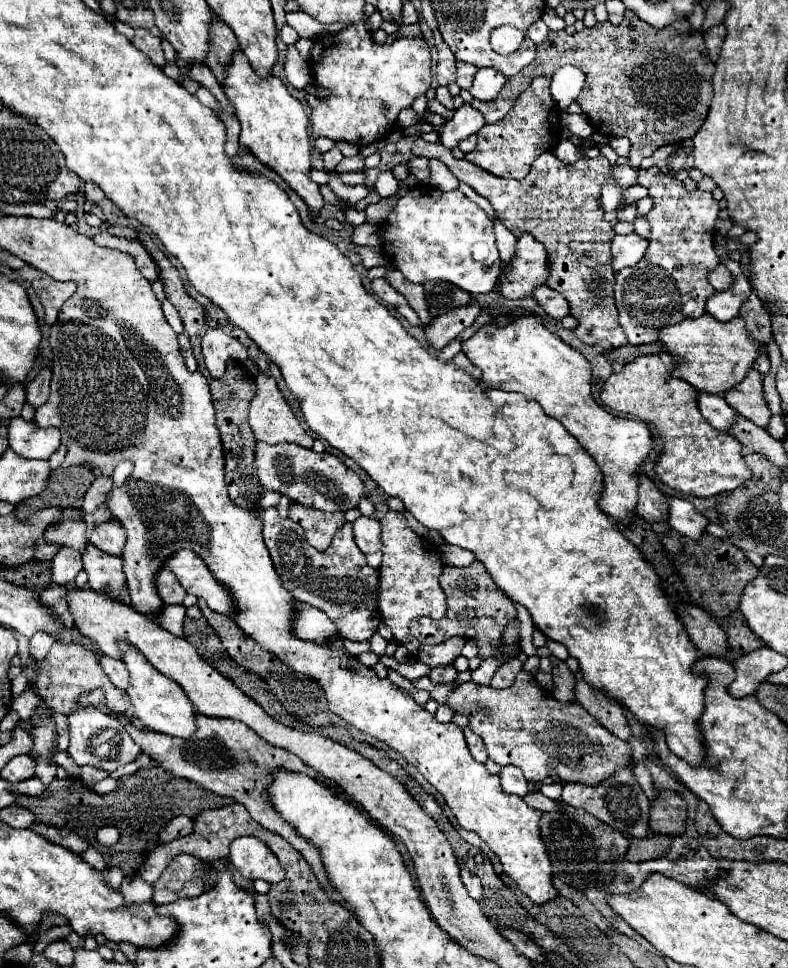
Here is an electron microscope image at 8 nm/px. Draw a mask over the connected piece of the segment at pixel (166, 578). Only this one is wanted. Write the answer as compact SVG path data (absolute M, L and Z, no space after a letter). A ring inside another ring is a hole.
M162 569L160 571L160 577L156 581L156 587L158 587L158 593L160 597L164 599L164 603L180 603L184 601L186 597L186 591L184 587L180 585L180 581L176 579L176 575L170 571L170 569Z

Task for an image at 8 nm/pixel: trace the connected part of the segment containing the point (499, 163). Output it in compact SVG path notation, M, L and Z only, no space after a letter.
M536 77L530 87L520 93L508 117L496 125L484 125L478 133L478 145L472 153L466 155L466 161L496 177L522 181L530 173L534 159L546 151L552 151L560 141L560 135L556 135L560 131L558 119L552 119L556 105L550 95L550 81L550 77Z

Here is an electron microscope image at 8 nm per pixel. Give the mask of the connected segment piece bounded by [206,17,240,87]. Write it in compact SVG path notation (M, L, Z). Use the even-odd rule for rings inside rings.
M216 17L214 23L212 23L212 41L210 41L210 53L208 53L206 65L212 69L214 77L220 83L220 87L224 87L226 69L232 61L232 55L238 49L240 49L240 45L238 45L236 35L232 33L232 29Z

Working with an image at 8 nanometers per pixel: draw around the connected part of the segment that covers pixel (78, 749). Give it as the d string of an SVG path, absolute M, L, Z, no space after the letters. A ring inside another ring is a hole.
M78 707L76 713L68 715L68 721L70 721L70 747L68 747L68 755L80 767L90 765L90 767L96 767L96 769L112 773L118 767L122 767L126 763L132 763L132 761L138 759L138 755L142 755L142 749L134 743L134 739L128 735L124 725L120 725L118 719L106 715L100 709Z

